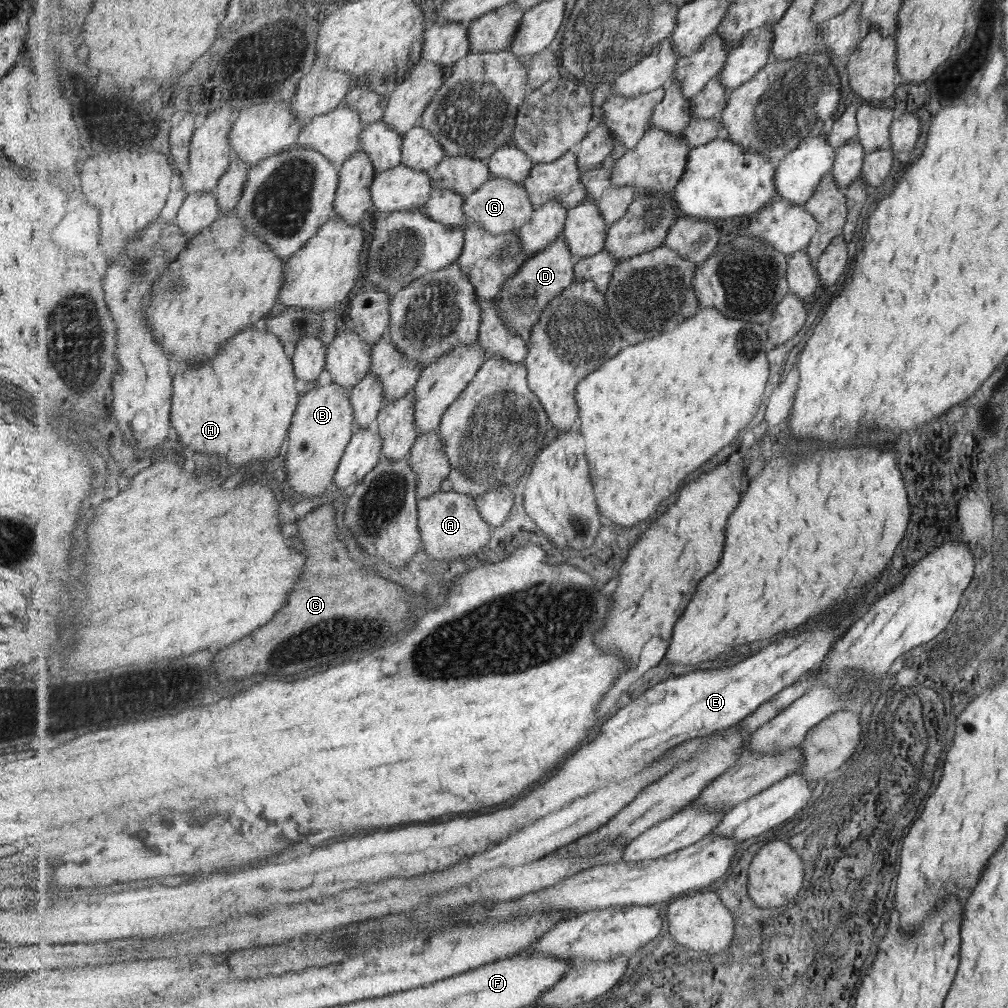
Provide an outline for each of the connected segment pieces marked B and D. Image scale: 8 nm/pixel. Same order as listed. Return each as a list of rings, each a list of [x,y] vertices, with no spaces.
[[[331,382],[305,393],[300,399],[288,433],[284,487],[306,500],[323,495],[333,484],[335,473],[355,431],[355,410],[350,390]]]
[[[560,237],[545,250],[525,261],[523,267],[517,271],[517,276],[509,279],[503,291],[492,300],[501,310],[501,318],[505,318],[505,324],[517,330],[517,334],[529,338],[533,326],[541,320],[541,314],[549,302],[559,297],[567,287],[575,283],[576,262],[573,259],[573,252],[569,250],[569,242],[565,242]]]

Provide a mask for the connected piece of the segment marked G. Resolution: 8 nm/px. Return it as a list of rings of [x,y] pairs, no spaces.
[[[490,178],[475,193],[465,198],[464,210],[468,222],[476,221],[491,234],[502,234],[509,231],[517,232],[518,229],[524,227],[533,216],[536,207],[529,198],[529,192],[527,192],[524,182]]]

